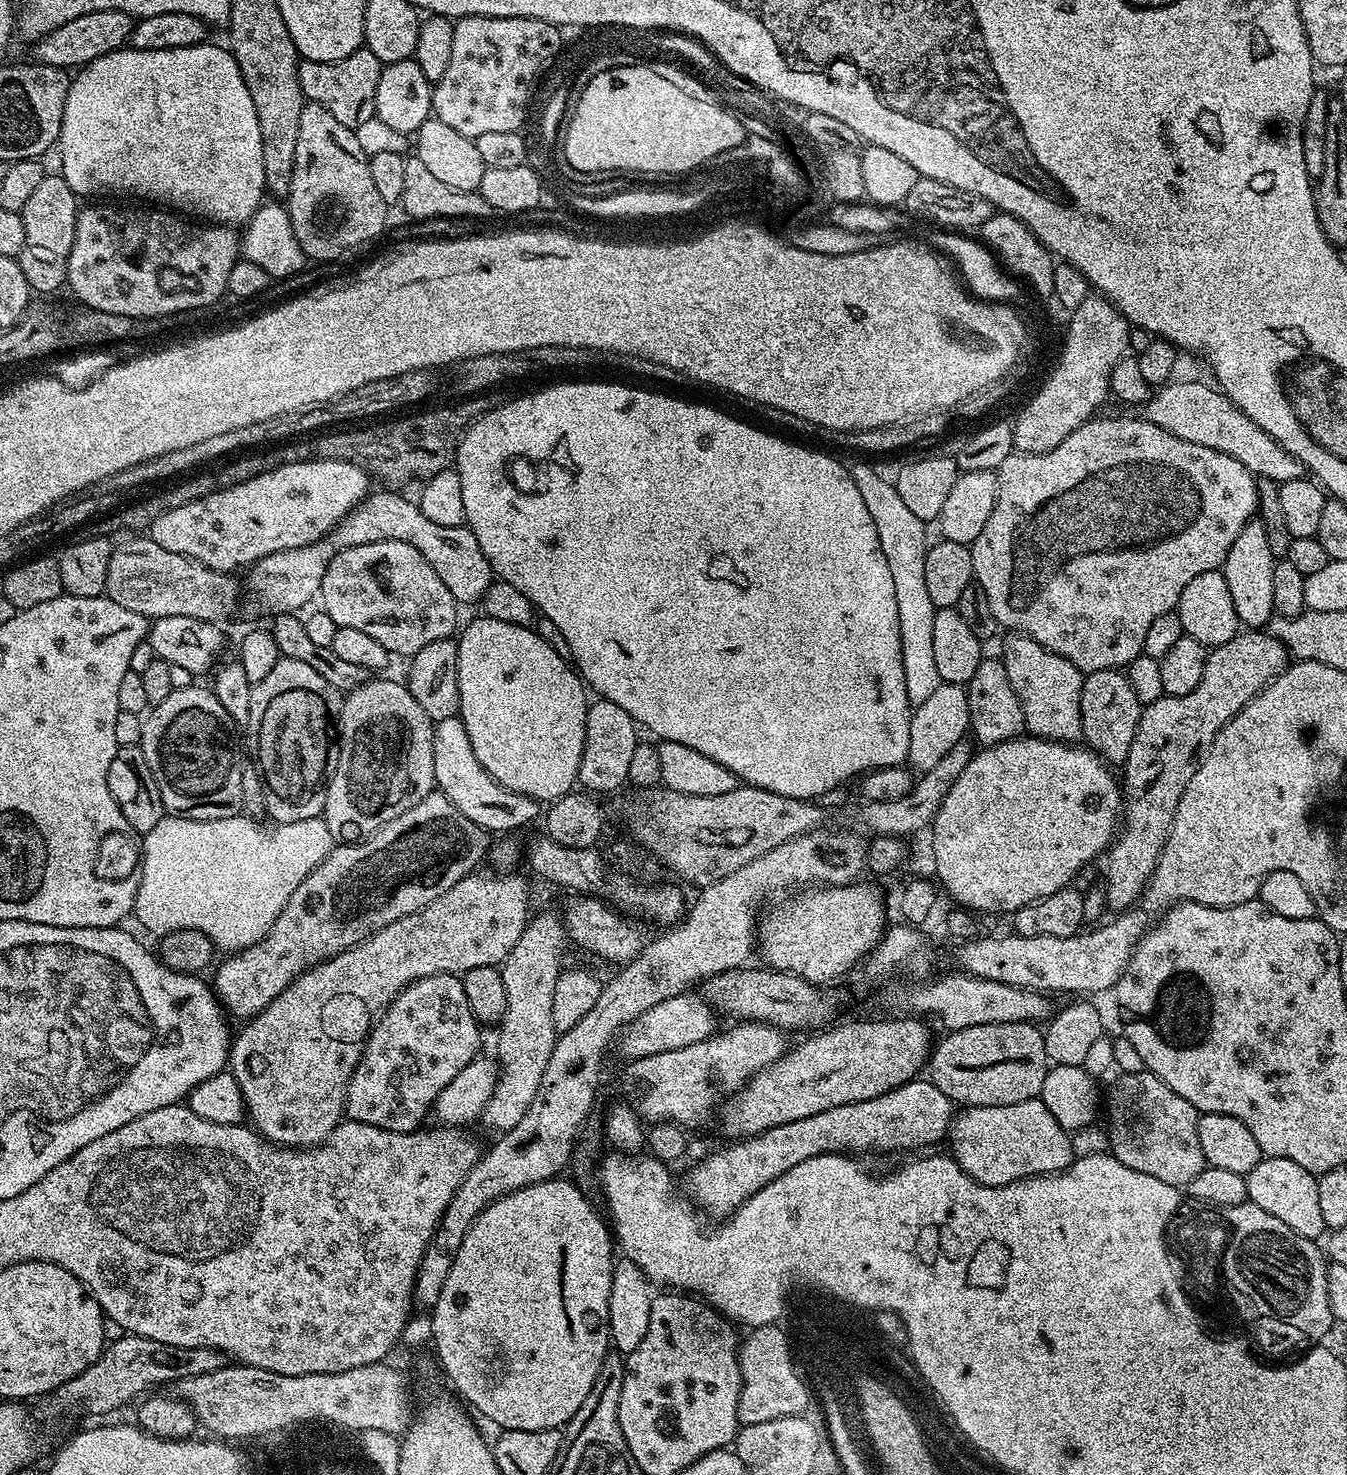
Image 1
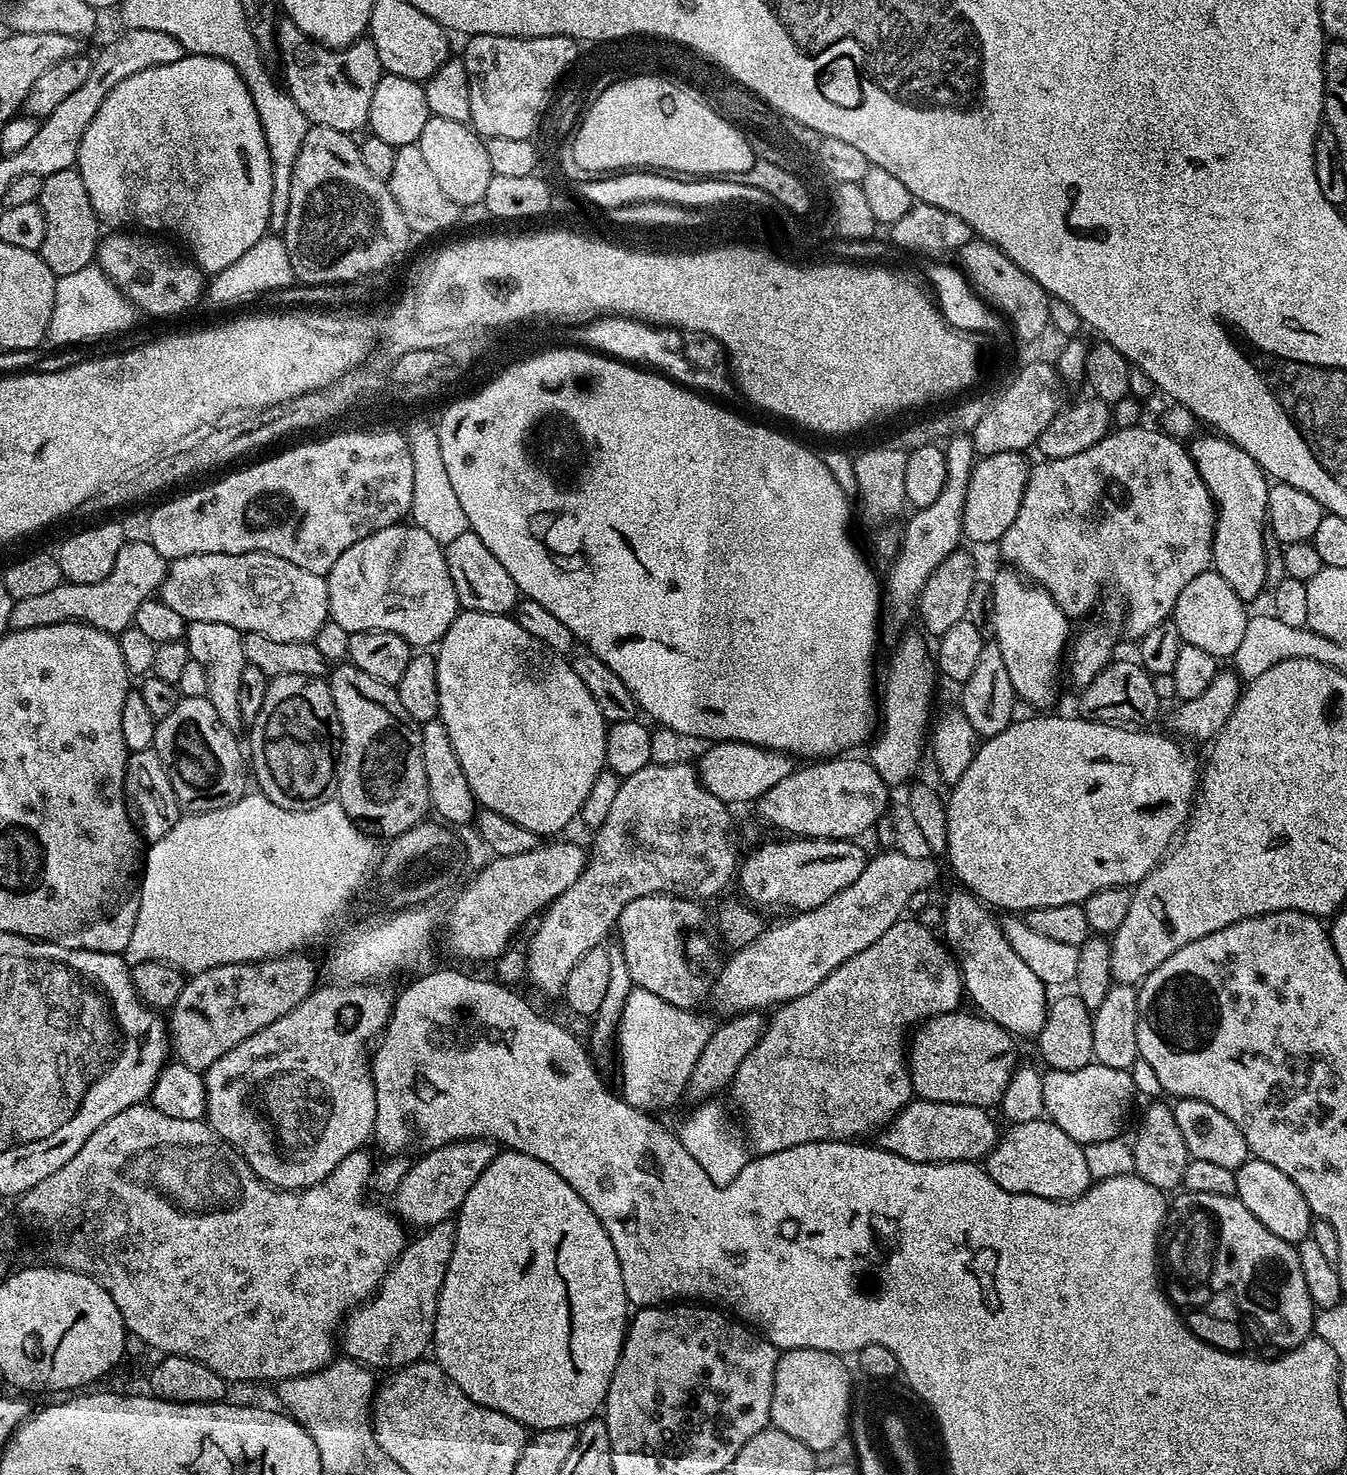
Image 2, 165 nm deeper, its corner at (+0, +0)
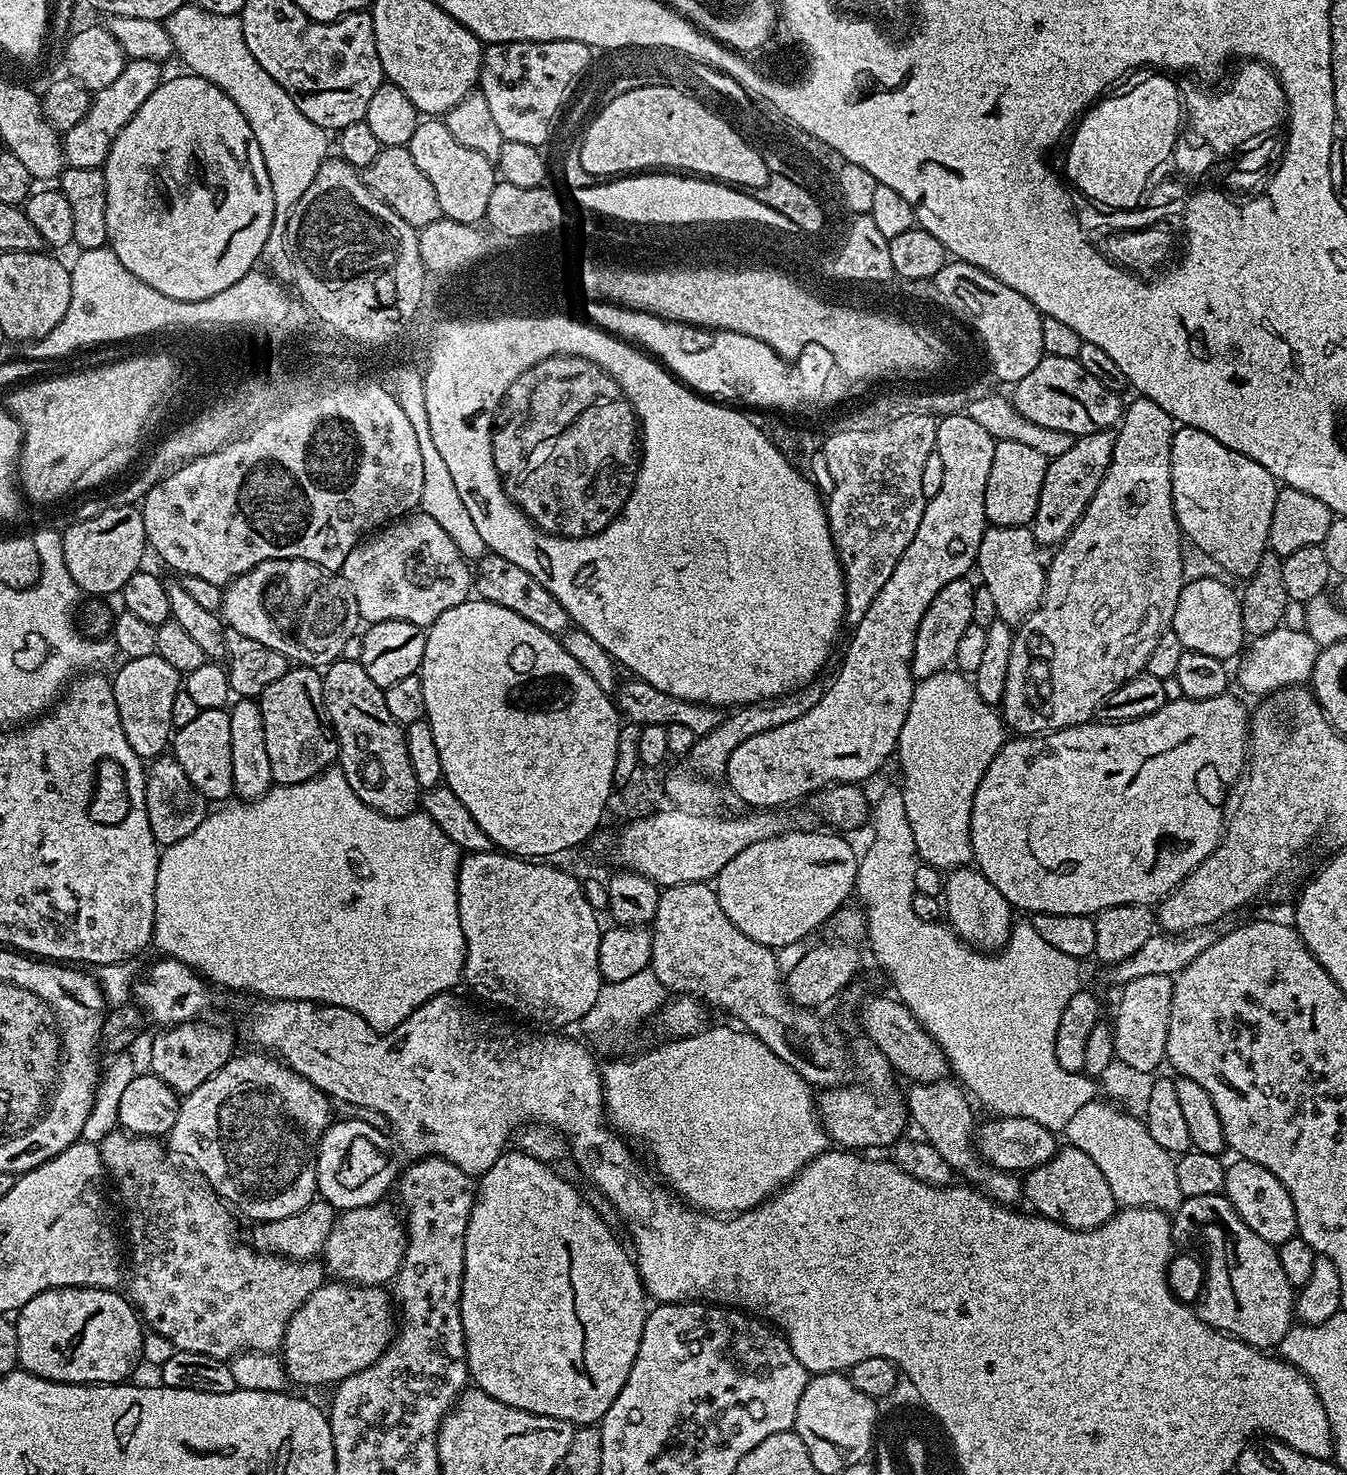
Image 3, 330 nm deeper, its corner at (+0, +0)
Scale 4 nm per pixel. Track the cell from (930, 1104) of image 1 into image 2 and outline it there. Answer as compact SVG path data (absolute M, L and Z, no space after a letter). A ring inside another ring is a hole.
M913 1098L894 1119L888 1121L879 1133L879 1147L898 1154L910 1162L941 1164L951 1160L971 1160L980 1162L991 1152L998 1139L998 1128L992 1121L993 1113L987 1108L955 1104L954 1102L934 1102Z

